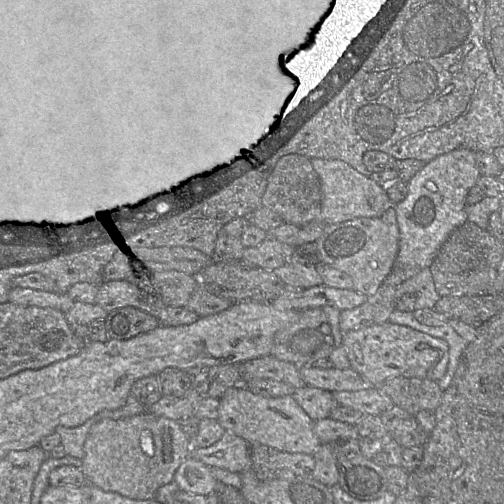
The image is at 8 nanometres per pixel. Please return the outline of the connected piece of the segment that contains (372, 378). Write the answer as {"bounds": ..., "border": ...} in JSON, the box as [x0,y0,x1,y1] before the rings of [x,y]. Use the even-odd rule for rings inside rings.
{"bounds":[343,321,448,386],"border":[[[386,321],[351,330],[343,336],[350,367],[372,386],[380,386],[392,377],[421,378],[438,381],[447,370],[448,343],[409,326]]]}

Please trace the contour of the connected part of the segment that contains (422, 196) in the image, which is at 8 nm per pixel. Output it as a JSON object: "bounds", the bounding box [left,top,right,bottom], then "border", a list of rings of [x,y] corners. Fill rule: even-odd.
{"bounds":[385,148,480,286],"border":[[[459,148],[440,155],[427,162],[408,182],[408,193],[404,200],[393,205],[399,229],[399,250],[391,272],[385,278],[385,284],[398,286],[424,268],[429,268],[440,247],[448,236],[466,222],[466,195],[476,185],[480,177],[476,165],[475,151]]]}

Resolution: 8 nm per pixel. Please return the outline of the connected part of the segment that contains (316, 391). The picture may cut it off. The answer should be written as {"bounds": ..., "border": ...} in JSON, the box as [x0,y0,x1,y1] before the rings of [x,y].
{"bounds":[292,387,338,421],"border":[[[315,387],[295,389],[292,396],[313,421],[329,418],[338,406],[333,393]]]}

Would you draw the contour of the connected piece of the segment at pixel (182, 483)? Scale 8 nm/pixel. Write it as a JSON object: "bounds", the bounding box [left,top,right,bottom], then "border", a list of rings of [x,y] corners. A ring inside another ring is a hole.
{"bounds":[173,456,219,495],"border":[[[191,456],[176,470],[173,481],[180,490],[200,495],[216,493],[219,484],[211,472],[211,467]]]}

